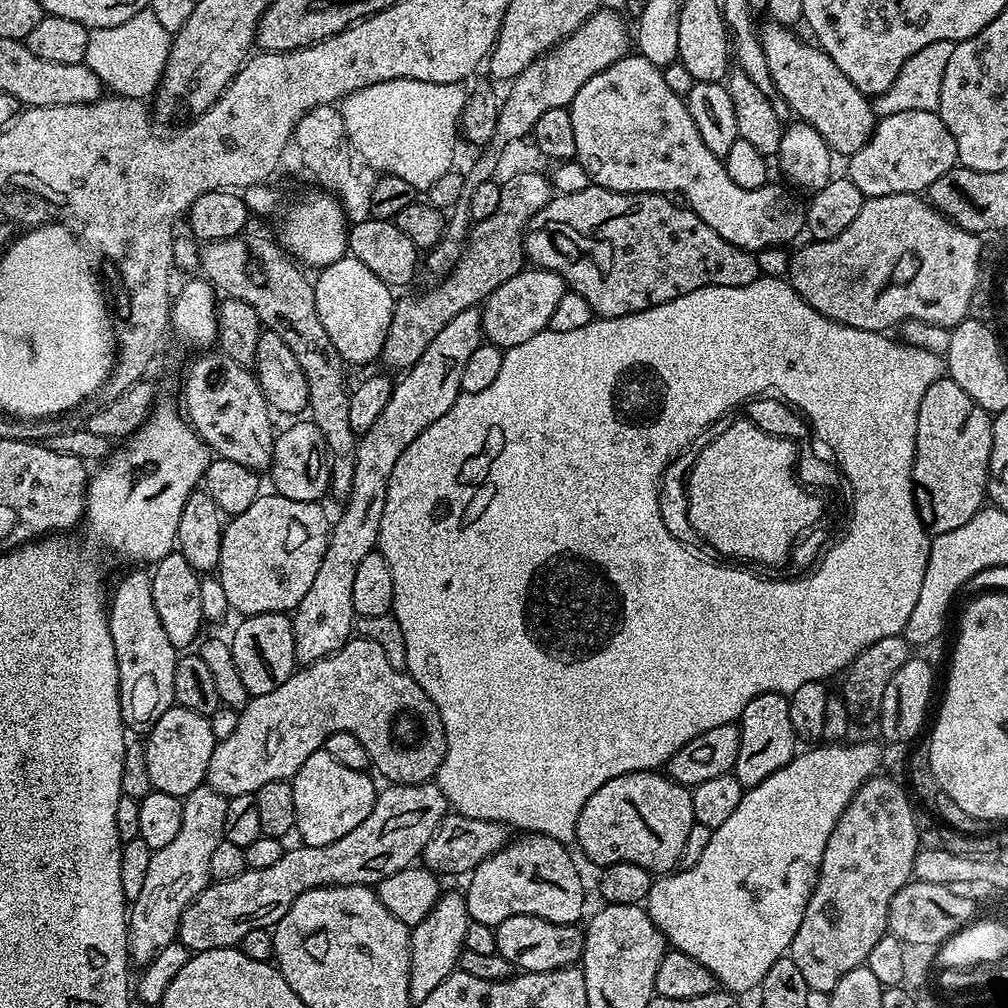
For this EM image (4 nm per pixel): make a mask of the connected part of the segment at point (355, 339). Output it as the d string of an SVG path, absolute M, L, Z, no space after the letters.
M345 254L338 262L319 269L317 276L320 277L314 280L314 302L318 306L318 318L322 318L322 327L330 342L334 342L334 350L338 350L349 365L375 361L386 342L386 330L390 330L393 289L351 254Z

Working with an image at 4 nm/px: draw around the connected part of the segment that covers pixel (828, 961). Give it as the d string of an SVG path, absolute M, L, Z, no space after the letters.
M884 775L869 778L856 791L846 810L842 810L842 818L838 818L838 826L834 826L830 842L826 842L826 854L822 854L816 888L806 906L806 914L802 914L802 926L798 926L798 934L794 934L790 955L798 970L802 970L802 978L806 978L806 986L813 993L831 994L847 972L867 961L878 938L888 932L888 911L894 894L898 894L898 890L913 879L914 858L922 847L920 832L916 829L916 816L912 813L913 801L903 783L900 785Z

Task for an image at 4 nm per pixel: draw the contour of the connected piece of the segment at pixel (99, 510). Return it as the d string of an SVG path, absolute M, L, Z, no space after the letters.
M157 403L151 409L150 415L141 423L140 427L123 441L124 444L120 449L113 451L108 459L99 465L97 472L91 473L88 481L88 495L84 498L84 506L86 509L86 525L88 524L88 538L92 545L101 544L104 548L109 548L112 552L117 552L120 556L125 556L128 560L149 560L155 562L166 558L177 547L178 541L176 535L178 534L178 522L182 518L182 506L186 506L186 498L190 498L190 494L197 491L198 485L203 481L204 472L208 469L210 463L210 449L196 429L188 423L187 419L178 411L172 404Z

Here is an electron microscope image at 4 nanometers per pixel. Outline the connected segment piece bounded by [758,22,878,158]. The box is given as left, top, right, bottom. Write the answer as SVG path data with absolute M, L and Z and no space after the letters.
M768 22L758 32L777 97L788 103L797 121L804 121L813 127L833 153L841 152L844 158L852 156L862 150L876 128L878 117L873 101L861 94L858 86L854 86L854 82L850 82L850 78L834 66L823 48L812 42L803 44L788 32L791 31L785 25L775 22Z

